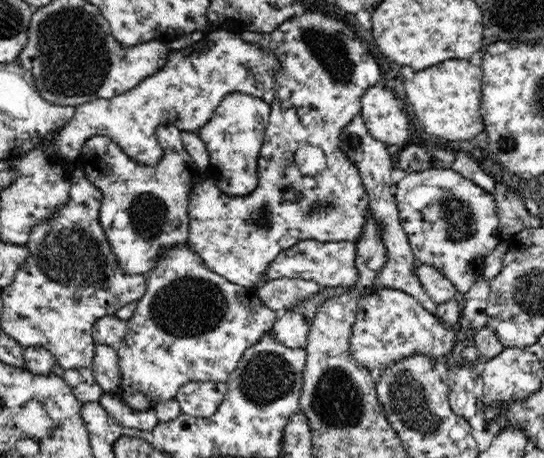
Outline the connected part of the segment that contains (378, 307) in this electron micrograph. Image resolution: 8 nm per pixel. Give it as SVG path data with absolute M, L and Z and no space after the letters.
M378 288L359 301L359 311L352 326L351 356L372 373L386 371L390 365L414 355L428 356L437 363L446 363L446 355L454 347L454 332L444 328L444 322L424 309L412 296L400 290Z

